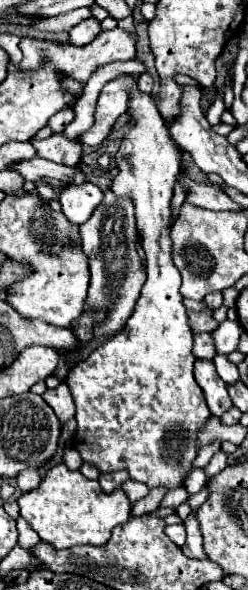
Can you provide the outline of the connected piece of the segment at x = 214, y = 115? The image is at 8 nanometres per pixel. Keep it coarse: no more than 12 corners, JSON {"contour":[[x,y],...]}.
{"contour":[[223,86],[217,90],[215,100],[206,114],[211,126],[221,122],[226,110],[223,100]]}

